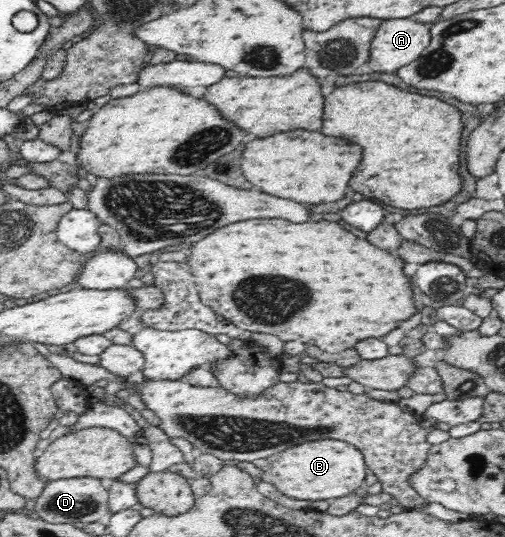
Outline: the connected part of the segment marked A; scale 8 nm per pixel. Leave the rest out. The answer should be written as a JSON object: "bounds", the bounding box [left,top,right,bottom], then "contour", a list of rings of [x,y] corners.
{"bounds":[368,18,430,72],"contour":[[[410,18],[387,20],[371,40],[368,65],[375,72],[393,72],[417,59],[430,42],[427,24]]]}

